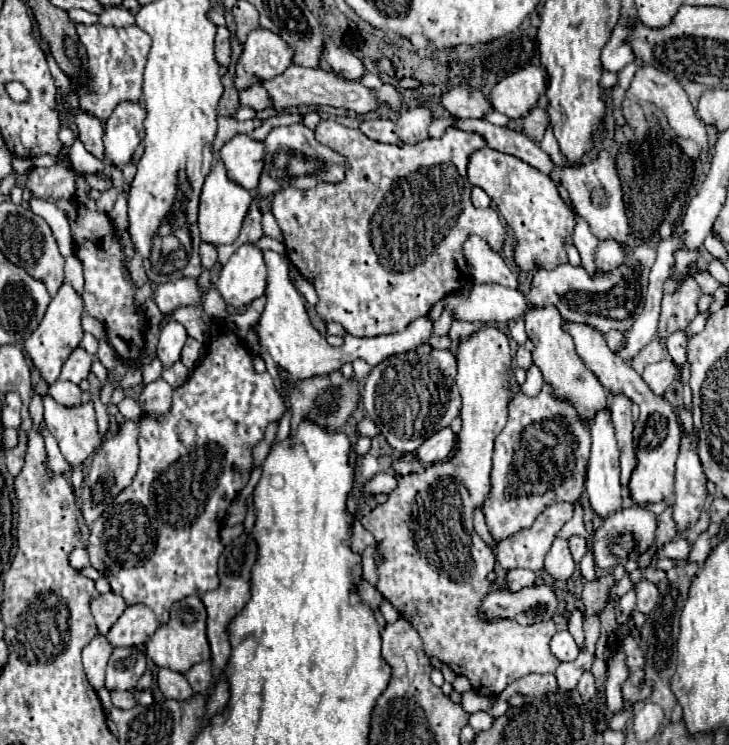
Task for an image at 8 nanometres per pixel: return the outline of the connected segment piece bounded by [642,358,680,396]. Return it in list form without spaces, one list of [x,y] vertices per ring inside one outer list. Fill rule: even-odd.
[[[662,360],[658,364],[650,364],[646,366],[646,370],[642,372],[642,380],[648,384],[648,388],[656,394],[662,396],[664,390],[670,386],[670,382],[680,374],[678,366],[672,360]]]

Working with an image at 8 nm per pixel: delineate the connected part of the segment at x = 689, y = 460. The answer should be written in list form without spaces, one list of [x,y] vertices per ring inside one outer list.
[[[680,406],[676,414],[678,414],[678,420],[680,420],[682,440],[680,440],[680,454],[678,454],[678,460],[676,460],[676,484],[674,484],[674,504],[672,504],[672,510],[674,510],[674,520],[678,524],[678,530],[684,530],[684,528],[692,526],[698,520],[702,504],[704,504],[704,500],[708,496],[708,490],[706,490],[706,474],[704,474],[700,458],[698,458],[698,446],[692,440],[692,430],[694,430],[692,412],[688,408]]]

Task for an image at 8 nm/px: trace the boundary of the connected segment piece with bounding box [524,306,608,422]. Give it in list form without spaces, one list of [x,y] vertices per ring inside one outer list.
[[[554,306],[530,308],[524,314],[524,322],[526,322],[526,334],[536,346],[532,352],[532,360],[540,368],[544,382],[552,386],[554,398],[568,402],[582,420],[586,420],[586,422],[594,420],[594,416],[598,412],[608,408],[608,396],[606,396],[606,390],[600,384],[600,380],[584,366],[584,362],[574,352],[574,342],[562,330],[562,316],[558,314],[558,310],[554,310]]]

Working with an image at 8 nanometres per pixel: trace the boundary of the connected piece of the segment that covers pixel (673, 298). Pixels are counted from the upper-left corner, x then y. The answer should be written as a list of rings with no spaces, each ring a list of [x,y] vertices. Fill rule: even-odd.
[[[688,278],[674,294],[666,294],[662,298],[662,314],[656,336],[668,338],[676,330],[686,330],[692,318],[698,314],[696,302],[702,296],[694,278]]]

